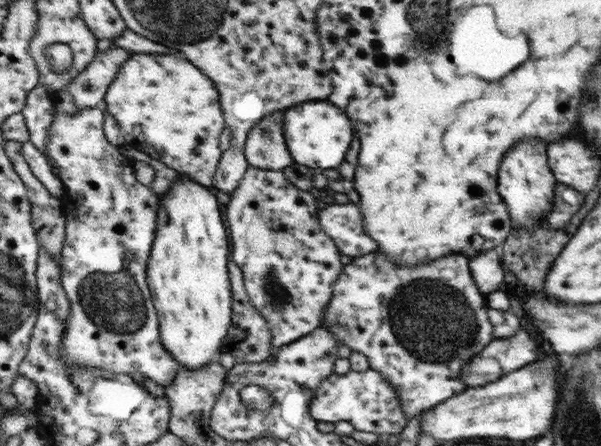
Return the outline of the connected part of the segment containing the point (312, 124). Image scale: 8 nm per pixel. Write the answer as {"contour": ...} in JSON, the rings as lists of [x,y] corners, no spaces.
{"contour":[[[322,99],[302,102],[286,110],[290,110],[286,133],[290,133],[289,152],[294,153],[294,162],[322,170],[338,167],[344,161],[354,137],[352,121],[344,110]]]}

